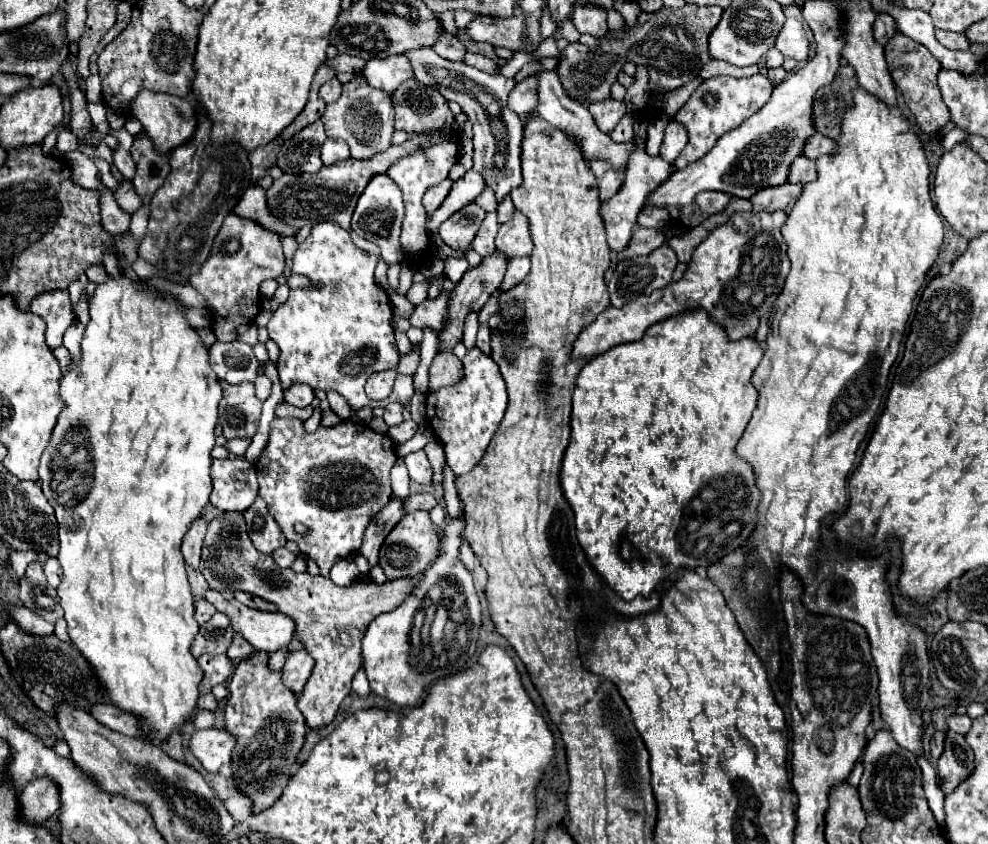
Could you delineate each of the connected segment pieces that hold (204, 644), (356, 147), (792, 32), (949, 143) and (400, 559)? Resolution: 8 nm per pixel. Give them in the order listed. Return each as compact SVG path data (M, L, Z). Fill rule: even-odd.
M215 612L209 622L199 626L195 642L191 646L193 648L191 654L195 658L199 658L201 654L209 654L209 656L225 654L231 640L233 640L233 628L229 618L221 612Z
M355 74L351 82L341 86L341 98L329 104L321 116L325 132L329 138L345 140L351 150L351 158L367 160L379 152L385 152L391 146L393 136L393 100L385 90L369 86L369 82Z
M787 18L781 34L775 40L775 48L783 54L783 56L791 56L799 62L807 60L809 56L809 40L805 38L805 30L803 24L797 18Z
M953 128L953 130L949 130L949 132L945 134L945 138L943 138L943 146L945 146L945 150L949 150L949 148L953 148L955 144L963 142L963 140L969 138L969 136L971 136L971 134L965 132L965 130L961 130L961 128Z
M415 510L415 512L407 512L385 538L379 552L379 566L383 568L389 580L413 578L419 576L433 562L433 558L437 558L437 532L427 512Z

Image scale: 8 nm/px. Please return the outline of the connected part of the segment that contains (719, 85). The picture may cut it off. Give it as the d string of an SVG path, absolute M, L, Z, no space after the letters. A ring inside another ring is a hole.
M755 74L751 78L729 78L729 76L717 76L717 78L709 78L705 80L689 98L689 102L677 112L675 120L683 122L683 126L689 132L689 142L685 146L685 150L681 150L681 154L675 160L675 168L685 168L691 162L697 162L699 158L703 158L713 146L715 142L727 132L737 128L743 120L747 120L751 114L755 114L759 108L763 108L769 100L773 92L773 84L769 82L769 78L765 74ZM705 94L715 94L715 104L713 108L705 104Z

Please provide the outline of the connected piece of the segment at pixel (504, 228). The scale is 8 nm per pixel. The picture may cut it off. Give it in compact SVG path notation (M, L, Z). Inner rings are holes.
M515 212L515 216L507 224L501 224L495 238L495 246L495 252L509 260L531 254L533 242L529 238L529 226L521 212Z

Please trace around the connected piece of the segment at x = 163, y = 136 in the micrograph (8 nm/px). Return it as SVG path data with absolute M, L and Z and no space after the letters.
M141 90L141 94L137 94L137 98L133 100L131 114L143 124L143 130L147 132L159 154L171 154L177 146L187 144L193 138L198 125L196 109L191 100L169 94L157 94L151 90Z

